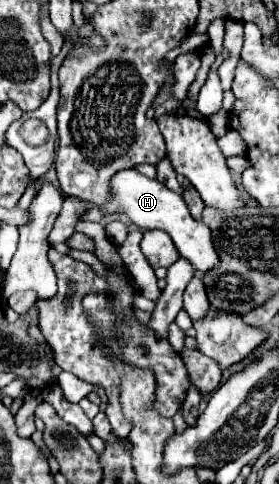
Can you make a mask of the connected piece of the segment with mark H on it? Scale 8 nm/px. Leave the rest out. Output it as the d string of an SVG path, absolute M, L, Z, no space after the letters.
M122 169L122 171L112 175L110 197L104 205L100 205L100 209L106 217L124 215L140 229L146 229L146 231L148 229L162 229L162 231L166 231L172 237L180 255L186 257L202 273L218 265L218 255L216 255L216 249L212 245L212 235L210 235L208 225L192 219L192 215L188 213L188 207L186 207L186 203L180 195L176 195L168 187L160 185L160 181L142 175L136 169Z

